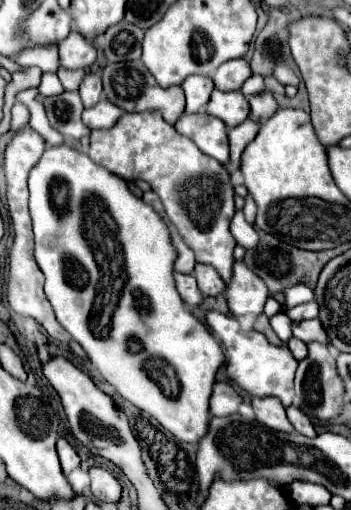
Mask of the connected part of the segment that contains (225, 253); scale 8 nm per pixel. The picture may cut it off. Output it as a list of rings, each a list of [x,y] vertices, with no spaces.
[[[156,111],[122,113],[112,129],[94,129],[90,133],[88,155],[122,179],[146,181],[158,193],[168,221],[194,251],[196,263],[212,265],[226,283],[230,281],[232,251],[236,247],[228,229],[234,217],[234,187],[224,165],[200,153],[194,141],[176,133]]]

